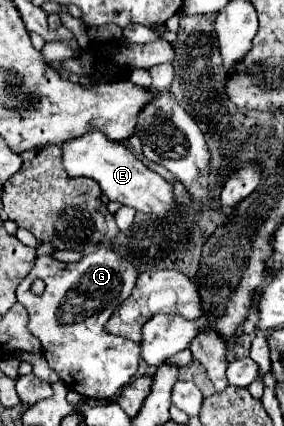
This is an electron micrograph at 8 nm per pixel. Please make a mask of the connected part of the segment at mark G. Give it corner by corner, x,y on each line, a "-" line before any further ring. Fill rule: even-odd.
100,248
94,254
88,254
72,264
52,260
50,256
38,256
30,274
20,282
16,294
18,302
28,310
28,330
42,342
42,356
68,386
68,390
74,390
84,398
94,400
114,398
136,374
140,362
140,344
122,344
122,338
106,332
106,322
110,320
114,310
132,294
136,286
136,276
138,270
130,262
118,258
116,252
112,252
110,248
-
36,278
46,282
46,290
42,296
34,296
30,292
30,284

